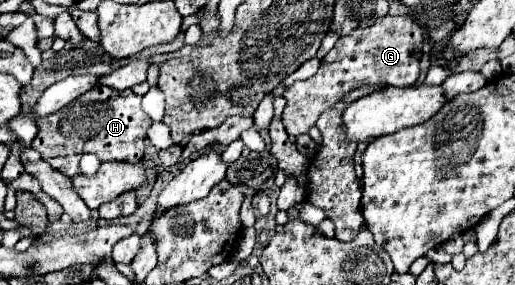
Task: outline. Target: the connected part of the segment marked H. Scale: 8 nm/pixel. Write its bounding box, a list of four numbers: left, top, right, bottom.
[32,86,152,176]

